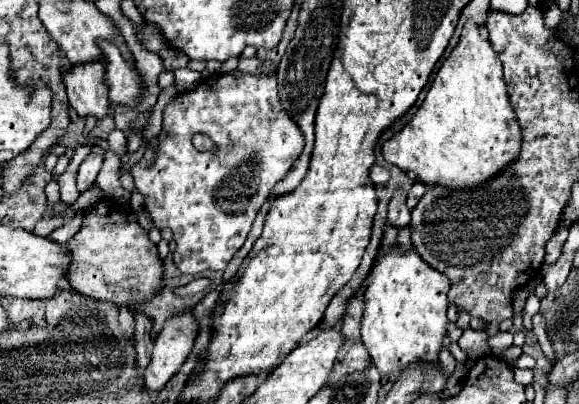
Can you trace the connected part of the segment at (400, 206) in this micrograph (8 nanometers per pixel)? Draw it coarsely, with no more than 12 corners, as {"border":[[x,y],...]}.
{"border":[[396,190],[388,204],[388,222],[410,224],[406,192]]}

